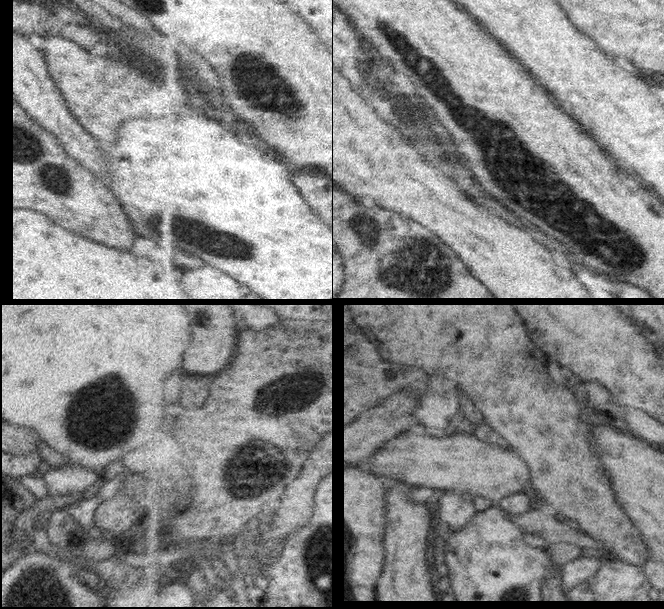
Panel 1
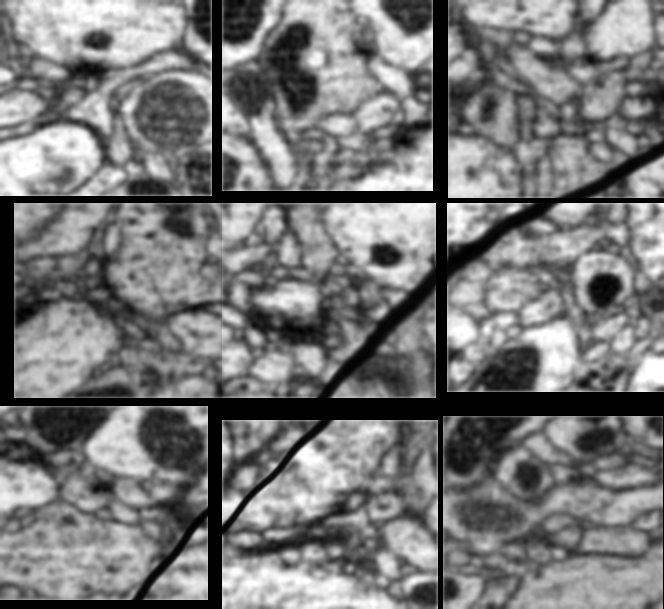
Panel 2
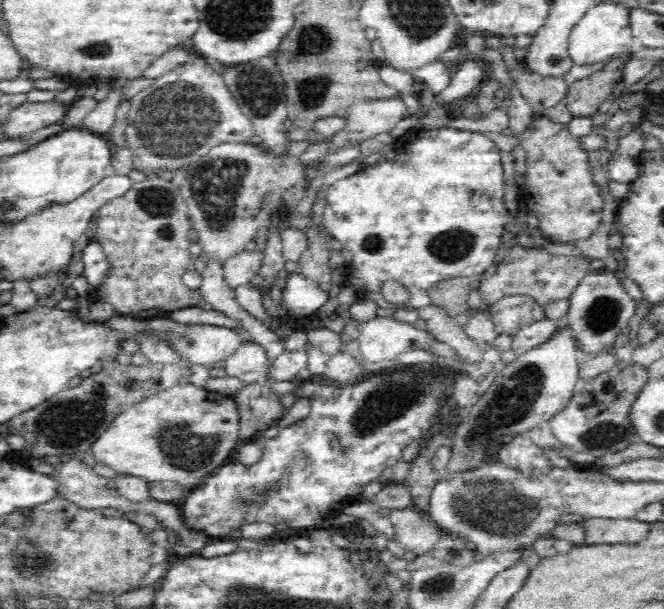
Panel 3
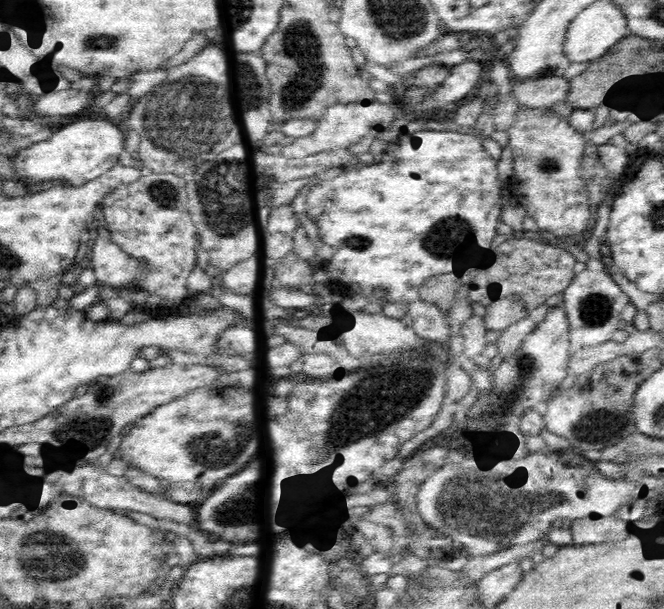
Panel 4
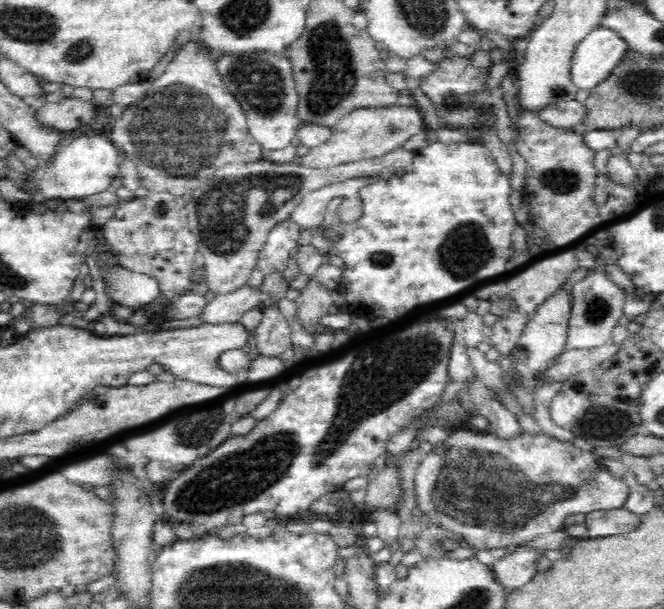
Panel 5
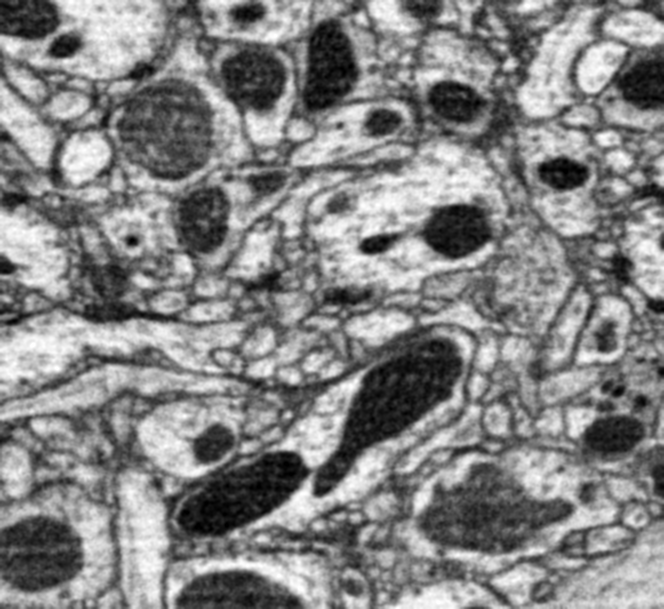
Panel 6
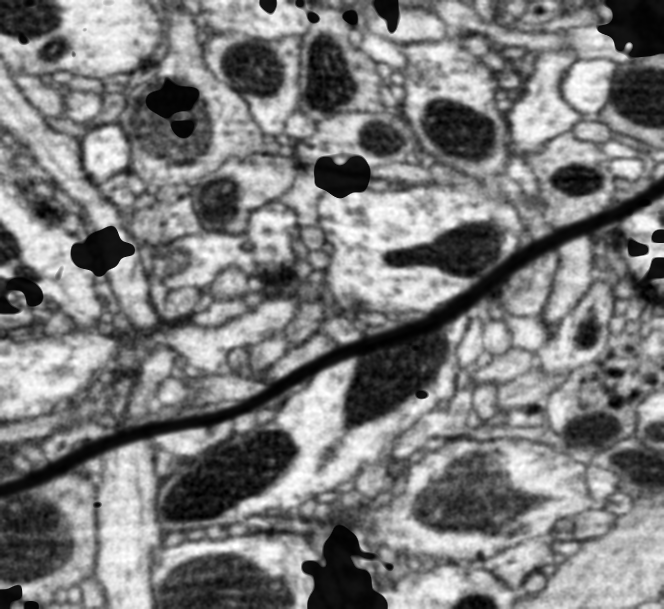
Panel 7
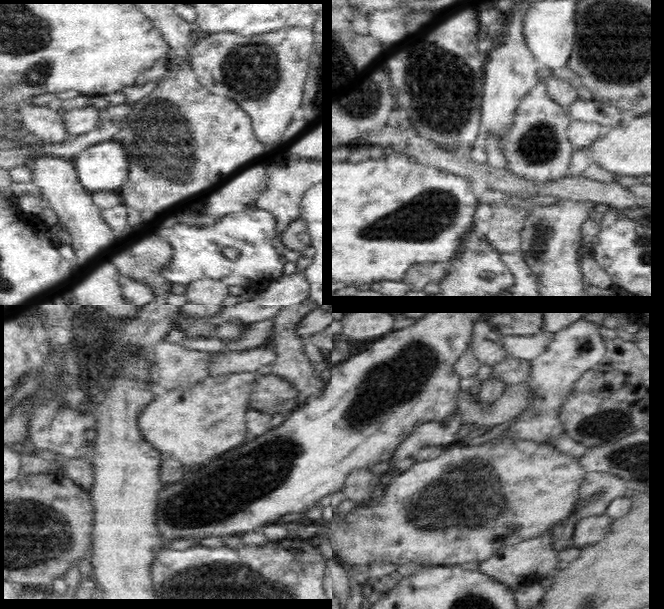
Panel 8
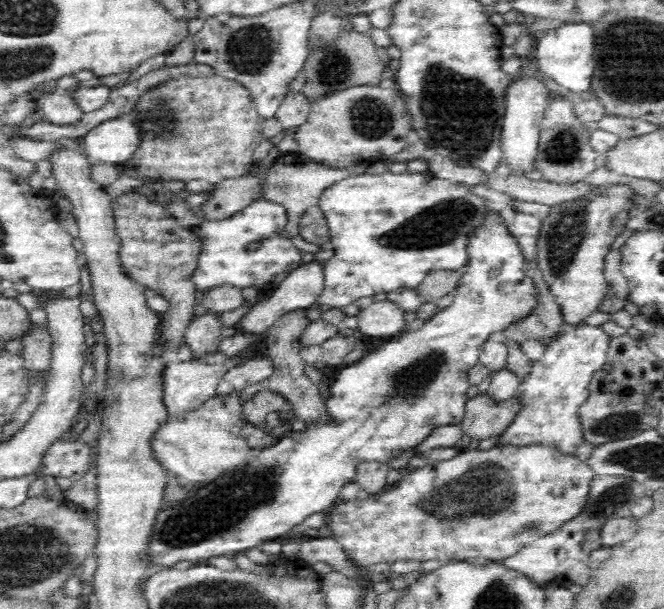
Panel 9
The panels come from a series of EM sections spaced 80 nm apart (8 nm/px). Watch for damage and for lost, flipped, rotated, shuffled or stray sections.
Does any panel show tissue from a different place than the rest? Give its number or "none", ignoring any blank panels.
1

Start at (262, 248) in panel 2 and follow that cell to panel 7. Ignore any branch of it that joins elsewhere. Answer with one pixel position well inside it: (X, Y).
(220, 311)

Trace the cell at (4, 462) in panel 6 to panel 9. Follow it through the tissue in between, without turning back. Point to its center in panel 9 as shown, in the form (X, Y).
(5, 492)

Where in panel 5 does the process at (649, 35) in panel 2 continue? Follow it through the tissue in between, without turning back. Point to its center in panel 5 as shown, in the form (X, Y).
(596, 56)

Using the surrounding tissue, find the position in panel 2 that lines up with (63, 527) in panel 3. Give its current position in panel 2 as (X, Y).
(58, 528)

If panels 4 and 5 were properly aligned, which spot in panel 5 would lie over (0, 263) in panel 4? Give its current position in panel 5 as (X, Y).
(1, 282)

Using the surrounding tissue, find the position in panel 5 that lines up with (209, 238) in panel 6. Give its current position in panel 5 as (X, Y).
(228, 239)

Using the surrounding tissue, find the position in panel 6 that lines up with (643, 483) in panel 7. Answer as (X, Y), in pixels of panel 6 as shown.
(661, 492)

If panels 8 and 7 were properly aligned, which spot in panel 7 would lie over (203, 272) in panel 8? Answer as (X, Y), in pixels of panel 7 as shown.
(227, 271)

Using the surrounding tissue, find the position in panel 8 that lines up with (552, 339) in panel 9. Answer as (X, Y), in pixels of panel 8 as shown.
(542, 340)

